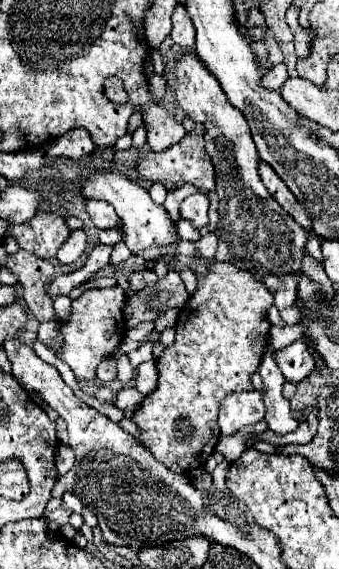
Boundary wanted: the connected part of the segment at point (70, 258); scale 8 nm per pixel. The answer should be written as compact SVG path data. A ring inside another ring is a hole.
M74 229L66 243L58 249L56 257L60 263L74 263L86 249L86 233L84 229Z

